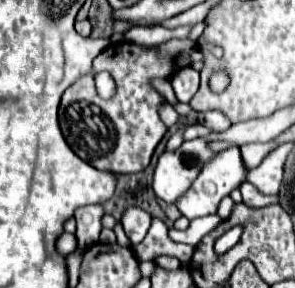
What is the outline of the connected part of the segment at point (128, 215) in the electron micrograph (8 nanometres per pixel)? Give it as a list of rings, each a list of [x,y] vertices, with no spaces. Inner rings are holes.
[[[138,207],[126,209],[126,213],[122,217],[122,227],[124,227],[128,239],[132,241],[132,245],[138,245],[146,237],[150,223],[152,223],[152,217]]]

